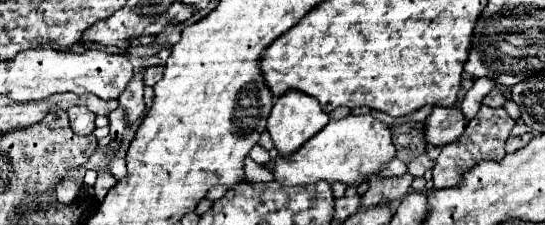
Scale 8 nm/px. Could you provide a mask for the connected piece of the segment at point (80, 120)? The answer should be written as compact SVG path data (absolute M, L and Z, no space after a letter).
M72 105L68 109L68 117L70 117L70 127L76 131L76 133L82 133L82 135L88 135L94 131L94 113L88 111L84 105Z

